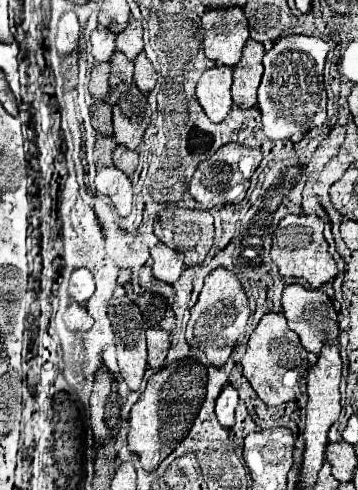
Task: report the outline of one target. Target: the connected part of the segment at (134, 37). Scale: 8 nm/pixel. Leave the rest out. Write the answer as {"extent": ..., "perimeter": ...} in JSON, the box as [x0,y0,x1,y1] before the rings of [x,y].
{"extent":[116,17,144,61],"perimeter":[[[130,17],[126,29],[116,35],[116,47],[126,53],[126,57],[132,61],[140,51],[144,51],[142,43],[142,23],[134,17]]]}

